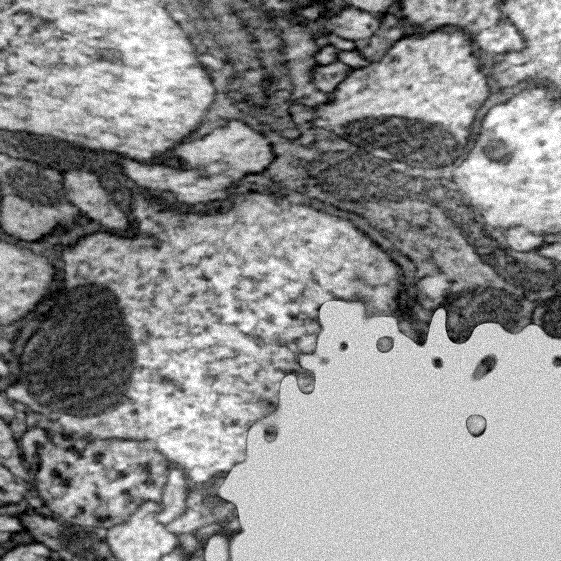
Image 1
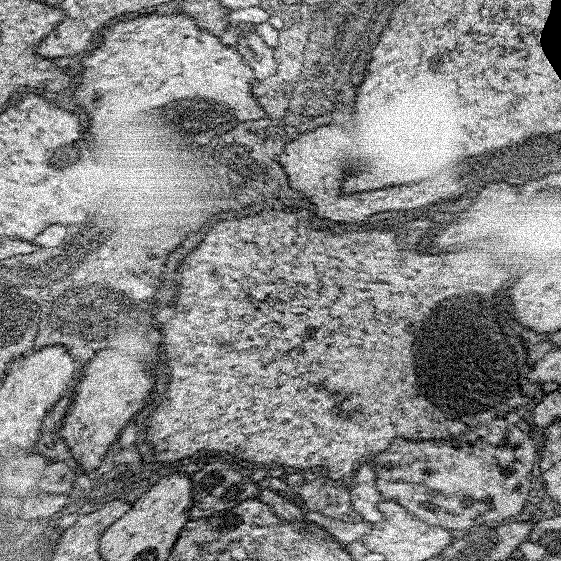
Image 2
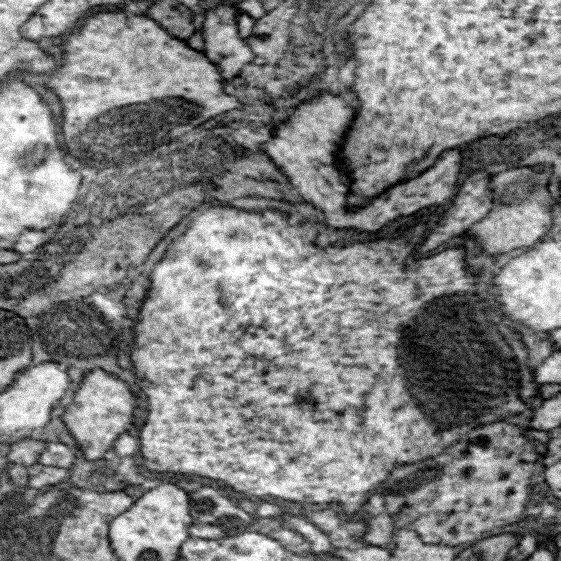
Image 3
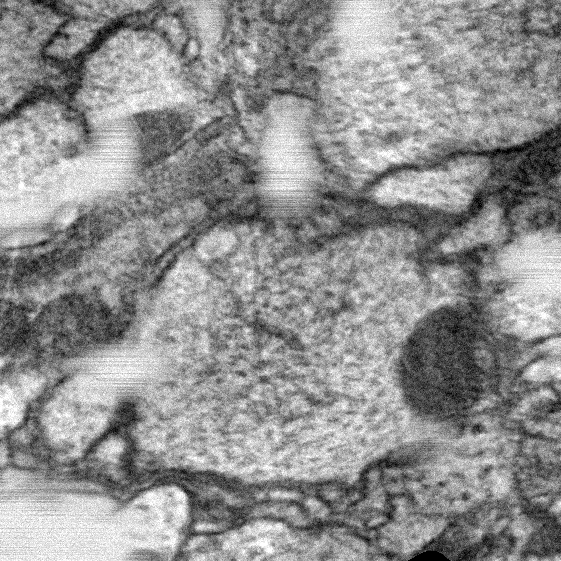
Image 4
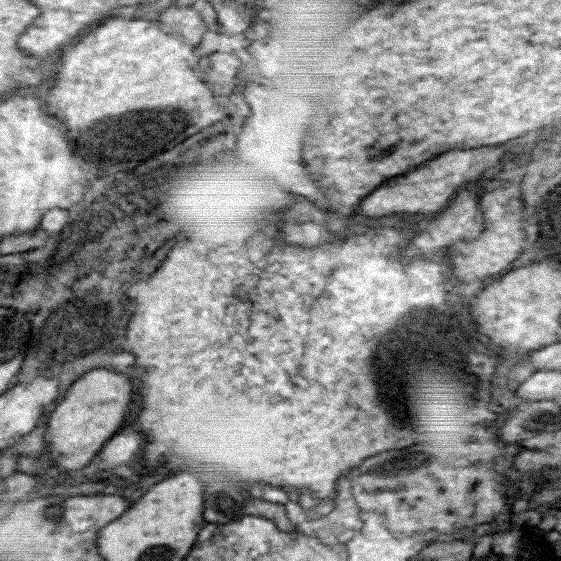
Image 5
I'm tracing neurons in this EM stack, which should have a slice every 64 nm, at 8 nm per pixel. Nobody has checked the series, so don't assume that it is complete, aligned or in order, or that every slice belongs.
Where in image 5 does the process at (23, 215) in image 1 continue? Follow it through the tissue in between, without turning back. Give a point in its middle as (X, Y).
(504, 211)

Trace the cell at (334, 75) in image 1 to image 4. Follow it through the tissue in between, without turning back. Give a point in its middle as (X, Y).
(211, 63)

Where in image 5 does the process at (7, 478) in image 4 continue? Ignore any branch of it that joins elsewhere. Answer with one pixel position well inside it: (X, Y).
(17, 487)

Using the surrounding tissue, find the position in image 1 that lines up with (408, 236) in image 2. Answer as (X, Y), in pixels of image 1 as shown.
(149, 222)

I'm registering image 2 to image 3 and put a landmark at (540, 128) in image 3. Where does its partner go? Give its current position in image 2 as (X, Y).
(549, 140)

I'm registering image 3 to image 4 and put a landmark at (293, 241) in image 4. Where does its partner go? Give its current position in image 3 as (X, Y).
(283, 249)

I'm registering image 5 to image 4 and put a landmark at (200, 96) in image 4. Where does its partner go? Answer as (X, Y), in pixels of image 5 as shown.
(215, 90)

